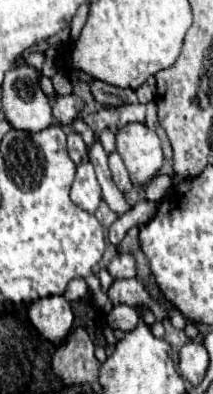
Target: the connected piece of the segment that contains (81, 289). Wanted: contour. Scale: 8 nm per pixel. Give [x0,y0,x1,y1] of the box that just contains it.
[64,279,88,301]

